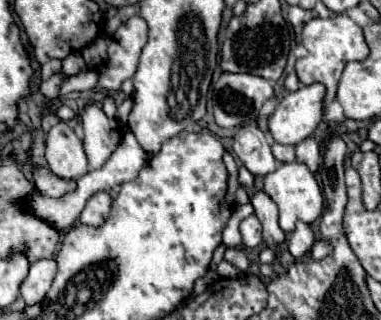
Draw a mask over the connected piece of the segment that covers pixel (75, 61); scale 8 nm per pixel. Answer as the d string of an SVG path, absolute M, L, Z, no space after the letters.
M71 54L71 58L65 58L65 60L63 60L63 66L61 66L59 74L67 80L67 78L71 78L73 74L77 74L83 66L85 66L83 56L81 56L81 54Z

